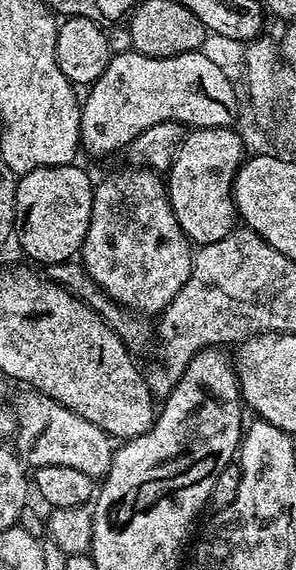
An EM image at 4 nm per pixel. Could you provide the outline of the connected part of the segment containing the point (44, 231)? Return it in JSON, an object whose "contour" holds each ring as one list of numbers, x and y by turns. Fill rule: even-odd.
{"contour":[[79,164,55,165,45,169,35,169,23,174,16,183,16,220,18,222,18,237,20,245,27,260,41,261,44,267,57,265,63,261,71,261,84,248,86,231,90,227,90,211,92,210,92,194,94,181,88,178,84,169,79,169]]}

